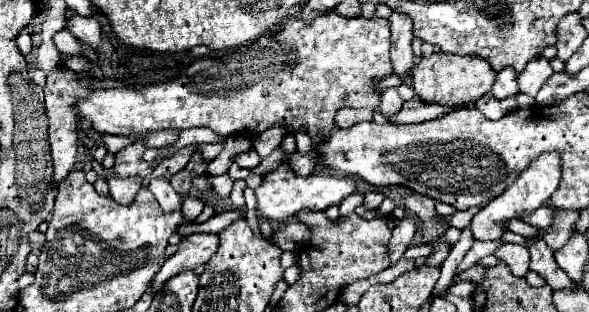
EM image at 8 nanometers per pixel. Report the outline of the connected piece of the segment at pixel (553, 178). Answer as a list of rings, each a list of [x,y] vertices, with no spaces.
[[[549,153],[549,155],[541,155],[539,159],[535,159],[531,163],[531,167],[527,167],[517,181],[507,187],[499,197],[495,197],[489,205],[485,205],[473,219],[471,219],[471,233],[477,241],[493,241],[493,239],[501,239],[503,233],[509,229],[509,219],[521,219],[527,213],[533,213],[535,209],[539,209],[541,205],[545,205],[549,201],[549,197],[555,193],[557,185],[559,185],[559,155],[557,153]]]

